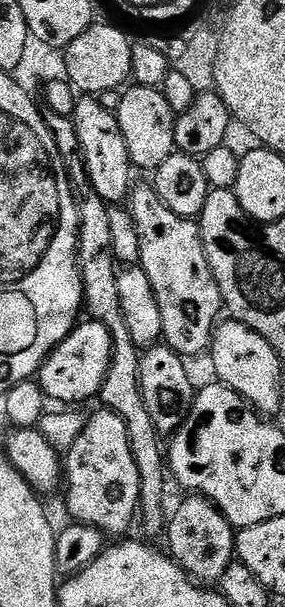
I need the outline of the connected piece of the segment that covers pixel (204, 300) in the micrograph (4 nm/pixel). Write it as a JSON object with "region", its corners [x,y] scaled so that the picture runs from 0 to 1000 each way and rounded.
{"region":[[[526,306],[474,308],[460,315],[449,325],[449,348],[470,361],[470,377],[484,387],[484,435],[505,445],[519,465],[533,468],[561,507],[568,560],[642,590],[712,585],[737,572],[737,558],[747,557],[754,539],[772,527],[765,512],[775,516],[786,502],[758,458],[723,430],[709,387],[695,382],[691,367],[649,356],[604,353],[604,346],[589,346],[575,333],[561,333],[561,326]]]}

